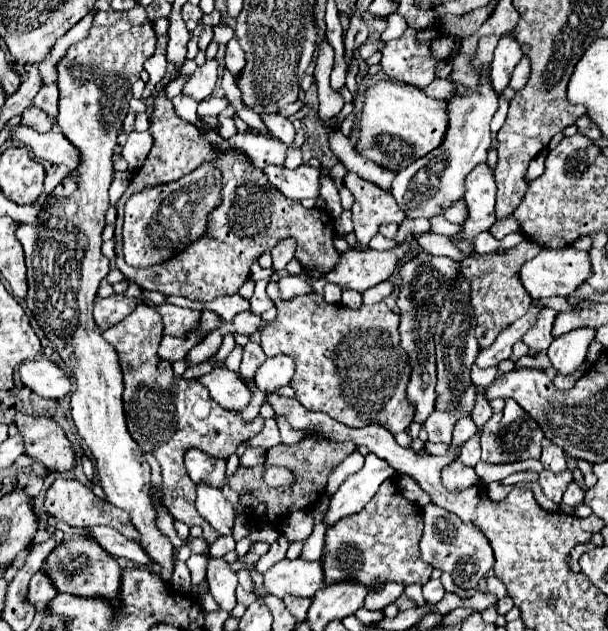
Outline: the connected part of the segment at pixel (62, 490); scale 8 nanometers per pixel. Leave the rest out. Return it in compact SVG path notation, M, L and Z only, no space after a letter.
M57 479L47 495L45 495L45 509L51 517L65 521L69 527L95 527L95 525L107 525L117 529L119 533L123 533L127 539L137 539L137 531L129 521L129 515L117 507L113 507L111 503L107 503L105 499L99 499L93 495L93 491L83 485L77 479Z

